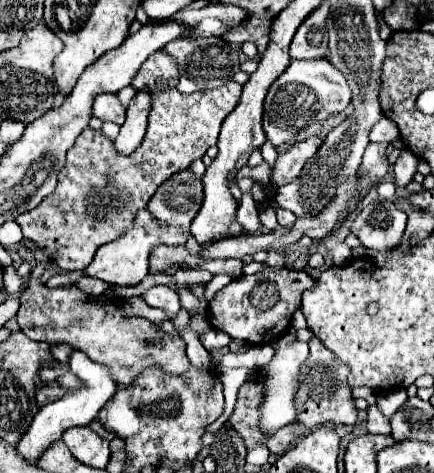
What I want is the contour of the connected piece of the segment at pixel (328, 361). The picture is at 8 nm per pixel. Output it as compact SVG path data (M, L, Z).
M312 337L308 341L308 345L310 345L310 355L308 355L306 363L302 365L300 387L298 387L298 395L296 395L298 419L292 425L286 425L286 427L278 429L278 433L274 433L274 435L270 435L266 439L266 447L274 455L282 455L300 437L304 437L308 431L312 431L314 427L318 427L322 423L334 423L334 425L354 425L356 423L358 411L354 407L354 399L350 395L350 387L346 385L348 367L340 365L336 361L336 357L322 345L322 341L318 337Z

